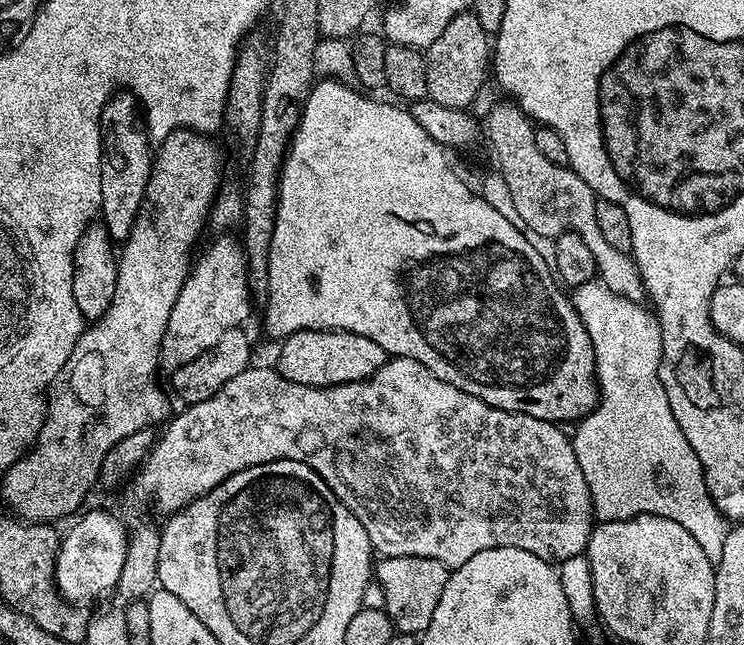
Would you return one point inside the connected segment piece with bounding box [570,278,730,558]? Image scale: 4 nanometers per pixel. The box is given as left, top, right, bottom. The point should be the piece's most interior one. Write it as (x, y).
(636, 461)

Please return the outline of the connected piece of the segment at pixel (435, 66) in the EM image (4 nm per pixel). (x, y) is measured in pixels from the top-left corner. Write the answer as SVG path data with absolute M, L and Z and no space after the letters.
M469 10L458 14L458 18L450 18L446 30L424 52L426 62L426 86L428 99L439 102L447 108L471 109L472 103L480 96L484 88L484 79L490 76L490 33L478 22L475 11Z

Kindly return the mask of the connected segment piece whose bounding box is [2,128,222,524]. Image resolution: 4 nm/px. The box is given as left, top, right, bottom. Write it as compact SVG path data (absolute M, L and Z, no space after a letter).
M179 128L159 141L152 161L152 173L146 186L144 200L140 203L138 218L130 234L122 242L116 262L118 282L114 286L114 298L106 306L102 318L91 321L78 338L66 366L58 370L51 388L46 393L44 425L36 436L36 442L8 467L2 478L4 500L15 515L25 522L52 524L72 513L72 484L80 484L80 420L151 420L160 426L169 419L169 393L156 385L156 370L161 367L160 347L162 334L166 334L170 322L170 310L178 302L178 294L190 271L188 255L196 239L209 223L212 204L222 187L220 181L220 152L207 135Z

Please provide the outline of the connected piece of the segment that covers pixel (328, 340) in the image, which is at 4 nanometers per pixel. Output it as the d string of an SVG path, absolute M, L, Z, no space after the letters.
M306 330L283 337L280 348L280 361L274 367L281 376L302 386L329 388L339 384L349 384L370 378L390 357L370 338L353 332L319 332Z

